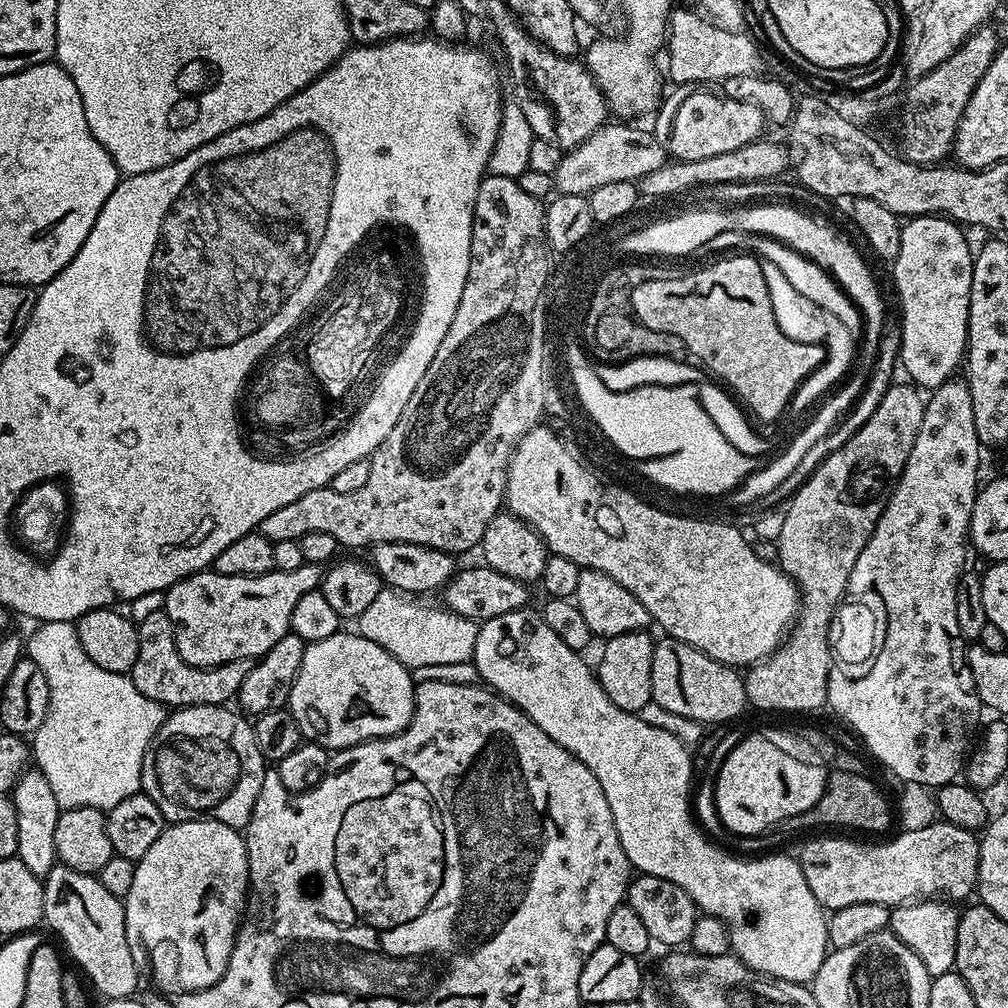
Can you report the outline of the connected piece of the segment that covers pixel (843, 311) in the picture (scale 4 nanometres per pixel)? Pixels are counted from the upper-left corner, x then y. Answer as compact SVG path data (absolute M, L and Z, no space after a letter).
M724 232L712 238L710 242L706 242L704 246L699 246L694 250L690 255L690 264L692 262L691 267L693 269L703 268L707 263L717 264L725 256L734 256L743 252L751 254L760 260L774 262L774 266L778 266L778 270L782 270L782 275L794 285L794 290L798 290L798 294L810 298L810 302L822 306L822 310L830 310L830 314L834 314L834 318L838 318L838 322L842 322L846 326L846 330L850 330L853 334L861 331L861 311L853 304L841 286L836 283L831 273L812 261L810 257L804 256L798 250L780 240L754 233Z

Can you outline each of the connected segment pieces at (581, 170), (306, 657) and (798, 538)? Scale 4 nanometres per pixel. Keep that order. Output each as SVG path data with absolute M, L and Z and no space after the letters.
M628 122L616 123L620 124L605 123L576 148L565 151L554 173L554 188L559 195L587 196L589 192L598 190L598 186L607 186L609 182L638 182L666 163L666 150L651 131L631 128Z
M341 630L330 638L322 638L322 642L305 644L302 666L298 666L298 674L288 690L286 708L300 727L301 737L329 750L349 748L367 740L381 740L384 736L398 734L412 721L416 705L416 685L412 683L408 667L382 650L378 642L370 642L370 638L352 632Z
M893 383L886 390L885 397L869 421L840 449L834 450L821 461L816 471L791 495L783 509L782 534L778 534L775 540L778 566L796 581L800 593L800 610L780 647L765 660L747 669L744 689L753 709L761 708L764 712L812 712L815 708L823 709L828 703L828 675L834 666L834 648L828 645L832 615L840 599L845 599L850 570L854 570L854 562L858 562L862 546L866 546L874 534L874 526L878 518L882 518L882 510L886 510L886 502L896 489L902 470L910 458L910 450L914 450L914 438L918 438L918 430L922 426L925 397L911 383L903 383Z

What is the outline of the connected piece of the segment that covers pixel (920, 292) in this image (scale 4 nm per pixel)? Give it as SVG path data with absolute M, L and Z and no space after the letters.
M913 216L903 221L900 230L900 245L896 259L891 261L892 280L896 283L896 292L900 295L900 313L899 319L902 321L900 329L902 330L902 342L900 346L899 363L909 381L917 389L931 390L942 386L946 381L953 379L957 375L956 367L961 367L968 351L968 311L970 310L970 278L972 277L972 257L974 255L973 245L968 245L968 240L964 237L965 229L954 220L949 220L947 216Z

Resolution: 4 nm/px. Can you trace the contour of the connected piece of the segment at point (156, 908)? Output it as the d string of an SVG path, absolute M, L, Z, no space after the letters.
M197 818L183 820L177 824L169 823L158 838L158 842L154 842L154 846L150 846L150 850L146 850L146 854L142 854L142 858L135 861L135 866L134 882L130 885L127 896L123 897L126 942L130 942L130 954L134 958L134 962L137 966L143 966L145 969L148 967L152 971L153 978L161 984L159 987L168 994L193 992L214 986L214 982L218 982L222 978L222 974L230 962L230 954L234 950L234 942L236 941L236 932L240 928L240 921L248 899L248 855L243 835L237 829L226 826L217 820Z

